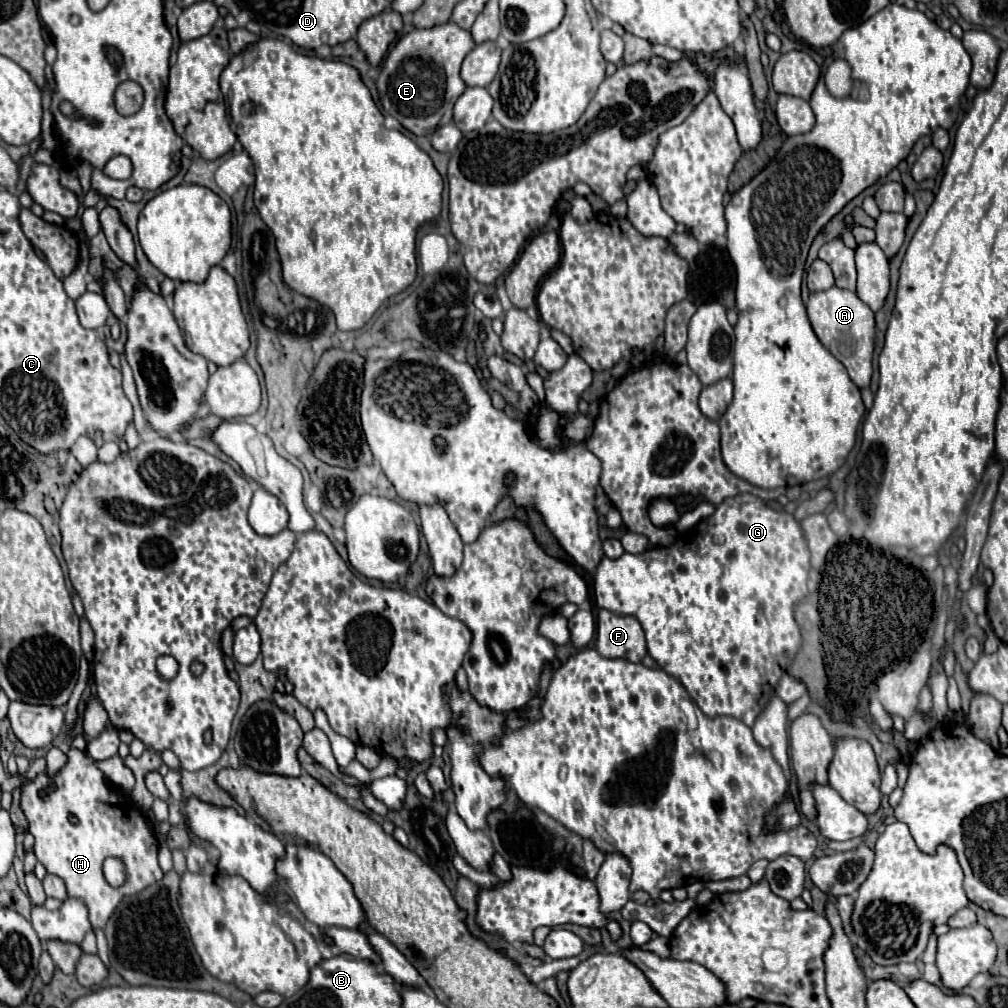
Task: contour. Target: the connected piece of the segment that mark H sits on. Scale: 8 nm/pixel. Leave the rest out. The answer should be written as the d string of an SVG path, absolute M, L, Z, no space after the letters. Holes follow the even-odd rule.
M71 748L67 756L69 762L57 778L39 774L23 786L21 806L27 816L27 830L35 836L37 860L47 868L47 872L65 880L69 896L85 900L93 928L105 928L123 896L131 896L163 878L157 864L157 838L151 822L143 816L135 802L125 798L119 788L109 788L105 774L89 756L75 748ZM51 782L57 784L57 790L47 798L39 798L37 792ZM67 814L75 814L79 824L71 824ZM109 856L125 862L127 878L119 888L113 888L103 874L103 860Z

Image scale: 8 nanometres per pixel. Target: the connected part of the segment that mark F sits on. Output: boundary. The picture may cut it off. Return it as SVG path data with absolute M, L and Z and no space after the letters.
M609 610L597 612L597 652L605 658L625 658L641 662L647 654L645 634L637 618L619 616Z

